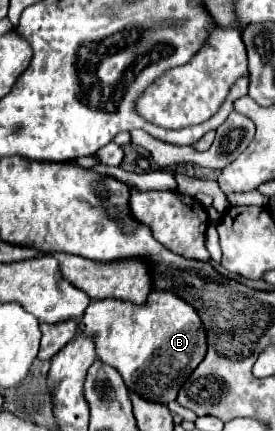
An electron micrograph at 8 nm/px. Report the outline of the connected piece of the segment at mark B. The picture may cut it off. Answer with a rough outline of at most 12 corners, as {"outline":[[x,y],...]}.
{"outline":[[166,290],[94,300],[80,332],[128,390],[176,400],[206,356],[198,312]]}

